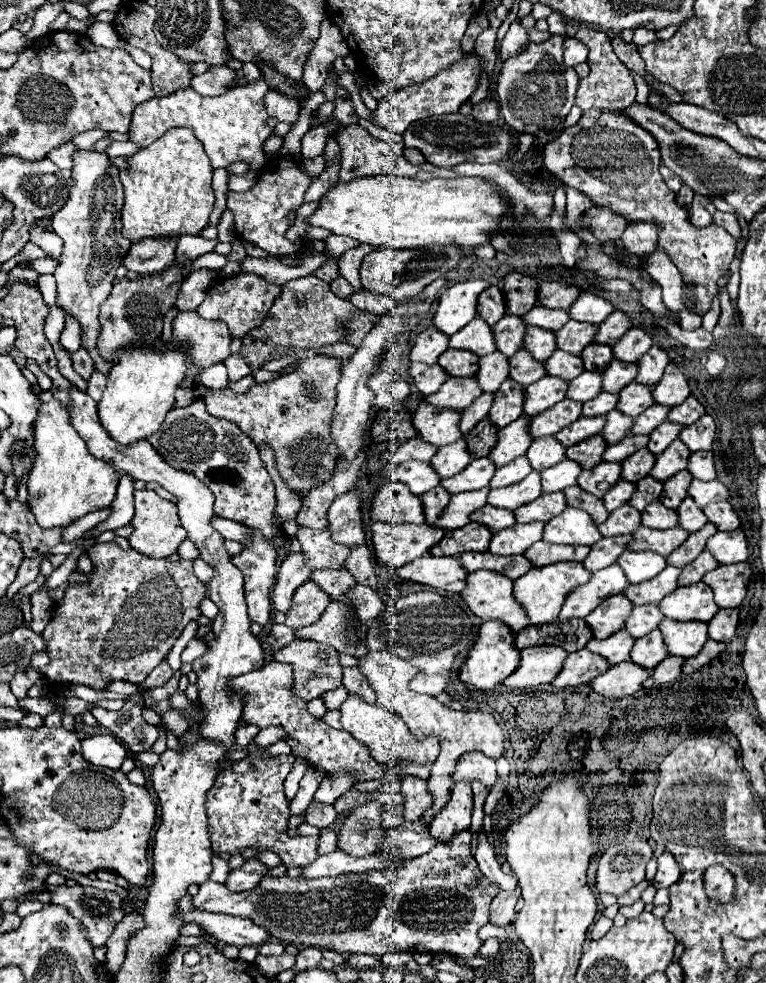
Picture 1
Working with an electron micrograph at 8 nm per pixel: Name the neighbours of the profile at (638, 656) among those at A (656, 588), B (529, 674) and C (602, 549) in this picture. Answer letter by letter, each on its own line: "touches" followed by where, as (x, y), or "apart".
A: apart
B: apart
C: apart

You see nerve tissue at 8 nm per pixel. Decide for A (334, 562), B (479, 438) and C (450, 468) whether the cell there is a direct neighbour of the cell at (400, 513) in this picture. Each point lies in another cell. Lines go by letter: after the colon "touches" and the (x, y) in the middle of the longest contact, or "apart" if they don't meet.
A: apart
B: apart
C: apart

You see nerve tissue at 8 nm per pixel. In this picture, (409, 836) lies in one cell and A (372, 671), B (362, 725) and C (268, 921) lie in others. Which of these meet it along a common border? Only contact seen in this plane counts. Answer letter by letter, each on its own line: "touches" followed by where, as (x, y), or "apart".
A: touches (424, 824)
B: apart
C: touches (424, 853)

